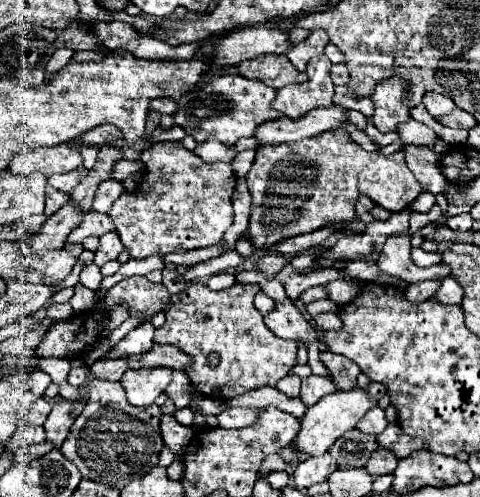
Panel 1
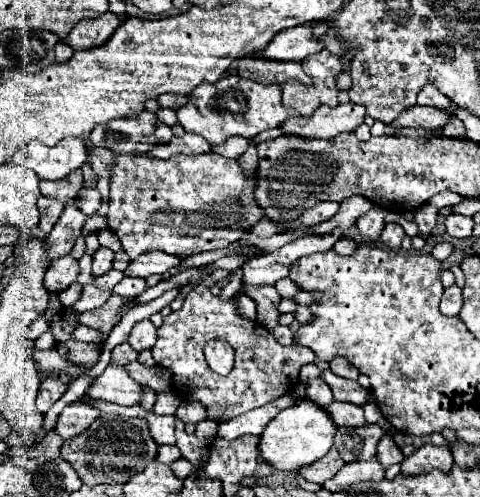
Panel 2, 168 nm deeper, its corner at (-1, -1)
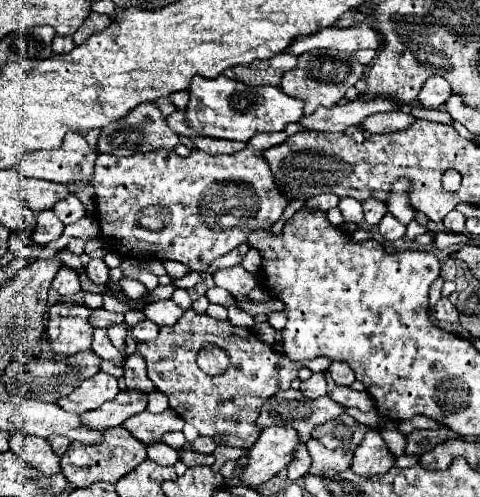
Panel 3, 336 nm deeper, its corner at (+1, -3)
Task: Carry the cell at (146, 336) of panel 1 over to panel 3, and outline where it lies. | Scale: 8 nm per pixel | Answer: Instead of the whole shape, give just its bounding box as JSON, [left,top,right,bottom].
[131,319,159,343]

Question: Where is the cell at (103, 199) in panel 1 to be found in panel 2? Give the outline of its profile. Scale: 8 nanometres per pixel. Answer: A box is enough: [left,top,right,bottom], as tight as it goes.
[77,189,101,215]

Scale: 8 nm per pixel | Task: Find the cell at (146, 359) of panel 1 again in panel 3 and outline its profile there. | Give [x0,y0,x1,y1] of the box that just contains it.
[125,353,153,393]

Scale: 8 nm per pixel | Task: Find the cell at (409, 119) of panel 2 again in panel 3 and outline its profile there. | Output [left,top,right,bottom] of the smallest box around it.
[361,111,417,133]

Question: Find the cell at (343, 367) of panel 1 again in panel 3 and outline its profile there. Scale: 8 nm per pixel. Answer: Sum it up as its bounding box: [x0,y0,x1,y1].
[329,363,355,385]

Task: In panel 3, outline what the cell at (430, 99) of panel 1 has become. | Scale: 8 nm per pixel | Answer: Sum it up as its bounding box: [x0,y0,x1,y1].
[419,75,451,109]

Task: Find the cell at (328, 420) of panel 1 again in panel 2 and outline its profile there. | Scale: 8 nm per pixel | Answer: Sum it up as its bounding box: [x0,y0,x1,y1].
[259,401,335,471]

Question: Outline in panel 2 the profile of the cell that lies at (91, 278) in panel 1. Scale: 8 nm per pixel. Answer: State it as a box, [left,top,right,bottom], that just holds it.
[93,269,125,289]

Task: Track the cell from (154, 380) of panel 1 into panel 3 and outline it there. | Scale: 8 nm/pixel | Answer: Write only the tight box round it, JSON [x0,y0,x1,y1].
[59,373,119,413]

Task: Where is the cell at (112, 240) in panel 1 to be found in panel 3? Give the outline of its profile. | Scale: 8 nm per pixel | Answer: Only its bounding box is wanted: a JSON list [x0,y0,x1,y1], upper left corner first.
[85,259,109,285]

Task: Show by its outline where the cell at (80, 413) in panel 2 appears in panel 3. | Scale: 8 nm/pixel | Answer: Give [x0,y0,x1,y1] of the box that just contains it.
[79,391,147,429]

